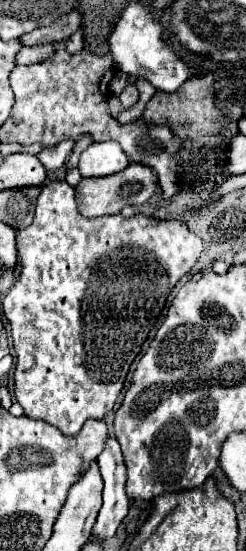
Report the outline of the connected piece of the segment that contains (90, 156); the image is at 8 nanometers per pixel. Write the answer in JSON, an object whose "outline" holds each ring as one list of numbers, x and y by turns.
{"outline":[[115,141,89,145,79,159,81,177,105,177,129,167,129,159]]}

